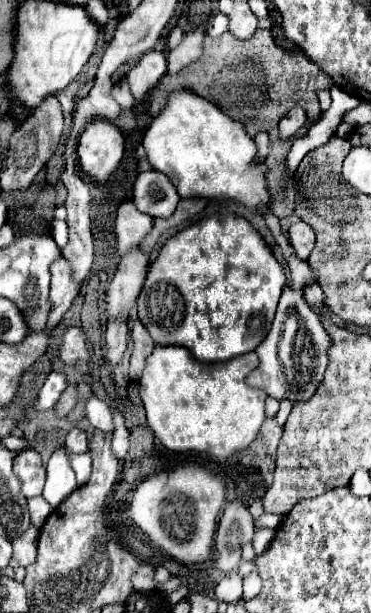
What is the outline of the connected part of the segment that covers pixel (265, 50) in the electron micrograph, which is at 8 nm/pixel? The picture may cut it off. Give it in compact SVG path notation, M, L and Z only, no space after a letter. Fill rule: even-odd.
M258 29L250 39L238 39L236 35L230 35L224 33L220 37L206 37L206 43L204 43L204 55L200 61L184 67L178 75L170 75L166 73L158 85L150 91L148 95L148 113L154 117L166 103L166 95L174 89L192 89L194 93L198 93L200 97L208 99L210 103L218 105L228 117L240 121L244 127L246 127L246 133L250 137L256 137L260 131L266 131L270 135L270 153L268 153L268 159L266 159L266 185L268 185L268 193L270 193L270 209L276 217L284 219L288 215L292 215L294 211L294 189L292 185L282 191L282 167L284 167L284 159L292 147L292 141L282 141L278 137L278 121L294 107L302 107L306 111L306 117L320 117L320 103L318 103L318 97L316 93L320 89L328 89L332 85L332 79L320 71L302 51L286 51L282 47L278 47L270 35L268 29ZM278 195L284 195L284 201L278 203Z

